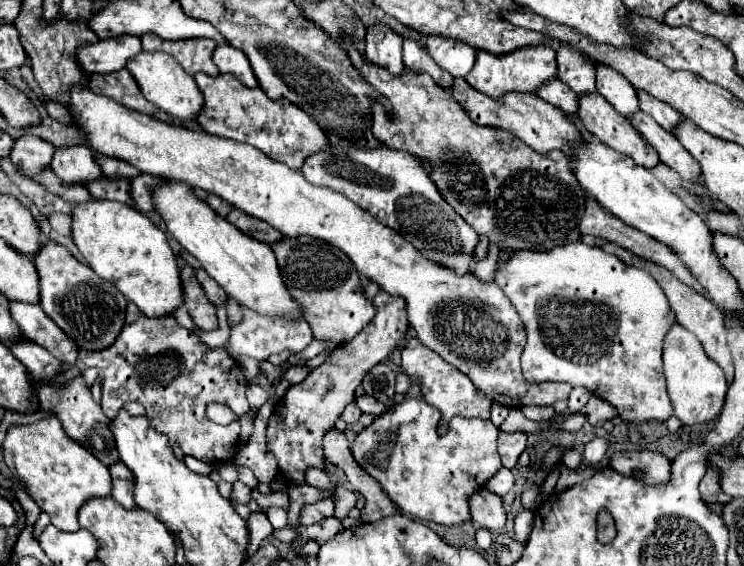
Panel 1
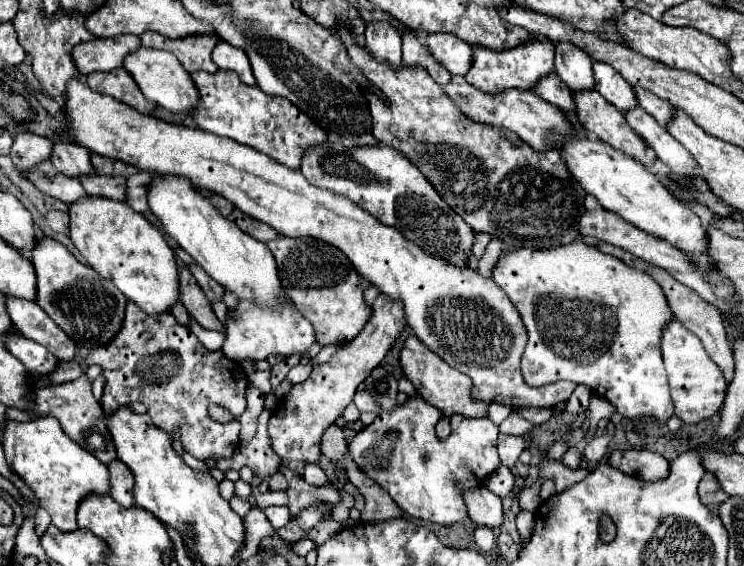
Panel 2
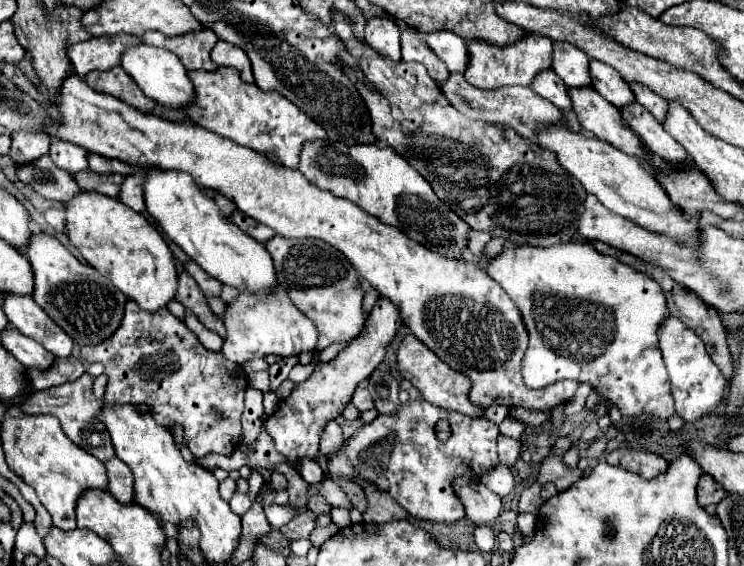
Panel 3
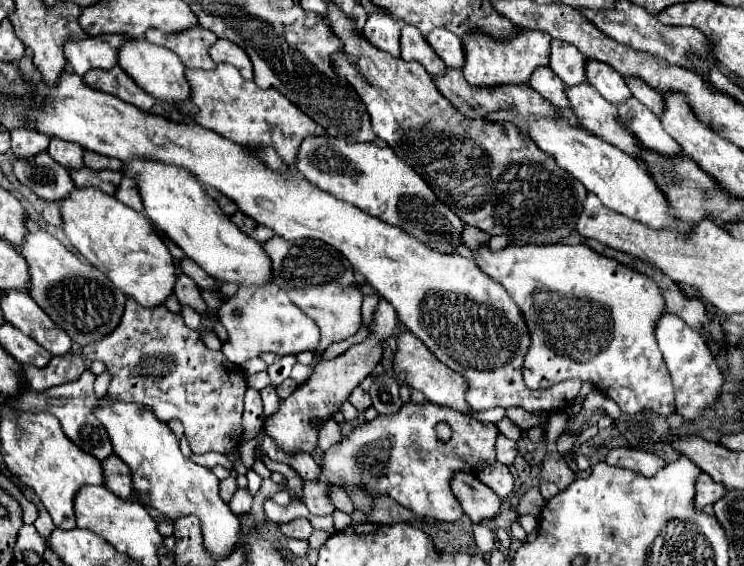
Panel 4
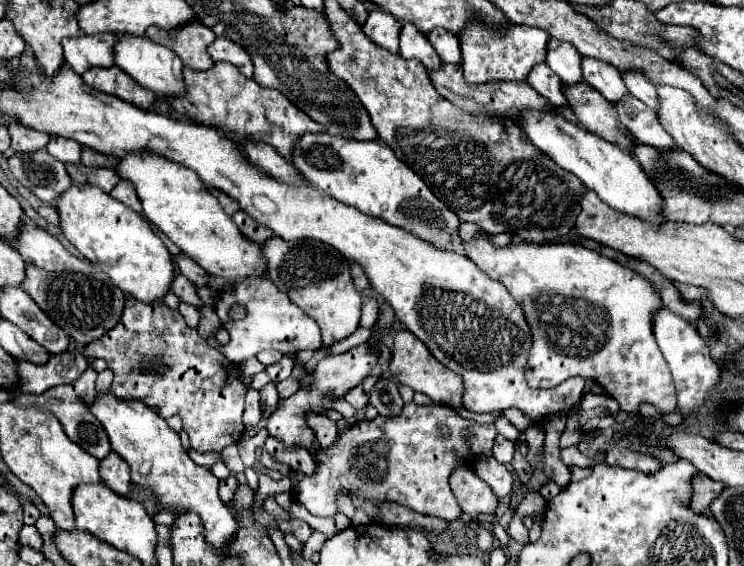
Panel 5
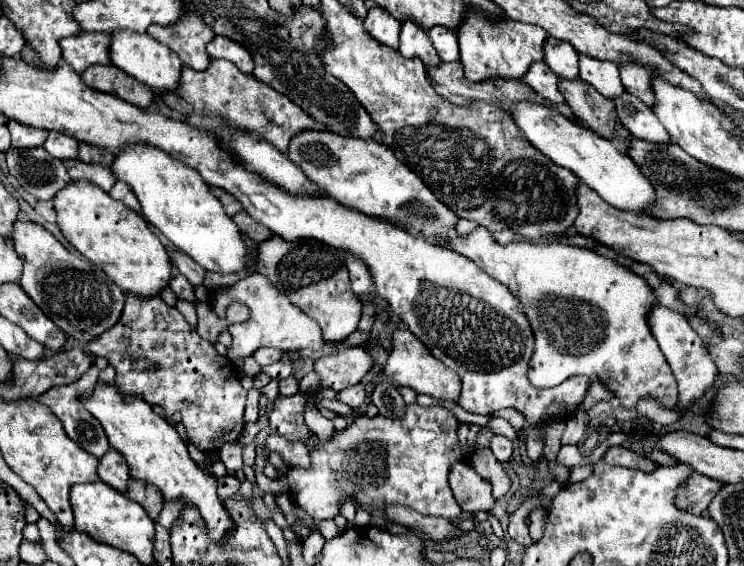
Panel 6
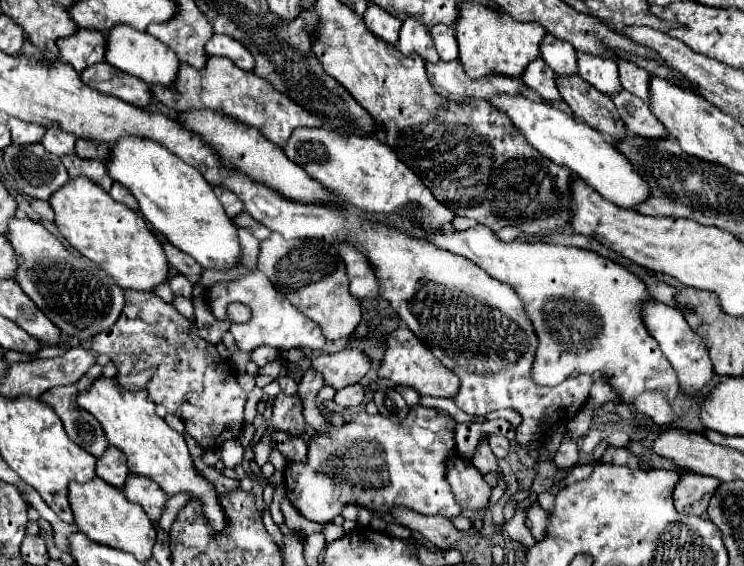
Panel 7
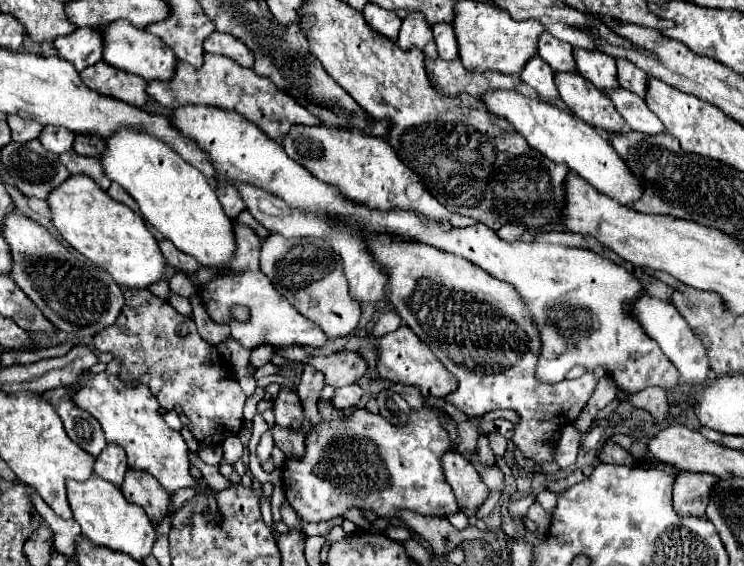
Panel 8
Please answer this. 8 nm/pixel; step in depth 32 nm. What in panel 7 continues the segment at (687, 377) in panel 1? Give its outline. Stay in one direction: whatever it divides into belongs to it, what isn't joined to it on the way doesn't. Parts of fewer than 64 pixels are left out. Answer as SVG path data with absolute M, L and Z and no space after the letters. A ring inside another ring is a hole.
M648 300L646 304L642 304L642 322L648 330L648 334L652 334L652 338L658 342L660 350L666 354L666 358L670 360L670 364L674 366L674 370L678 372L678 380L680 386L688 392L696 392L702 390L714 376L712 370L712 362L708 358L708 352L704 348L704 342L700 340L700 336L696 332L692 332L692 328L688 326L686 318L682 316L682 312L674 306L668 304L660 304L658 300Z

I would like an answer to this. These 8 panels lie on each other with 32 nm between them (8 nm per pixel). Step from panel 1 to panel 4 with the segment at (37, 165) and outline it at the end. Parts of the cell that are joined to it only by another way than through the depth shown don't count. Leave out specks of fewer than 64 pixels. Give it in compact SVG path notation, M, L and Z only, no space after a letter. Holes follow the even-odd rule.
M14 128L10 130L10 136L14 156L36 156L44 152L50 142L50 136L44 136L42 132L30 128Z

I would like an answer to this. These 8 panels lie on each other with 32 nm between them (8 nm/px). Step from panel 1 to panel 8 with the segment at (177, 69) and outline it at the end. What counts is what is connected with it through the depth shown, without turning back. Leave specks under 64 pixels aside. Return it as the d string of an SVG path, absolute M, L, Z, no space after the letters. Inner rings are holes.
M114 20L108 24L108 28L98 28L102 36L102 46L104 46L104 62L124 70L142 76L146 82L150 80L168 80L172 78L172 72L176 68L176 56L172 48L168 48L158 36L152 36L146 30L134 28L128 24L128 20Z

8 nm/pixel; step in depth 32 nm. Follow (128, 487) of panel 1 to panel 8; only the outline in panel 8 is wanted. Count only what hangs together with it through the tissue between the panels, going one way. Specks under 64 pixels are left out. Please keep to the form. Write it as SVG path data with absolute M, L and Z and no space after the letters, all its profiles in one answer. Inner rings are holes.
M106 444L104 452L100 452L100 456L94 462L94 474L116 486L122 484L126 470L128 470L126 456L124 450L118 448L118 444Z

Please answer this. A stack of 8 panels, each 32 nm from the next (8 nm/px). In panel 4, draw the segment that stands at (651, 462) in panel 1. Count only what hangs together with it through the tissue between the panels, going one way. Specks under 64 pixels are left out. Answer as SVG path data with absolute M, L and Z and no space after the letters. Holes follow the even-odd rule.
M612 448L606 454L606 462L610 466L628 468L634 472L640 472L644 476L654 476L660 468L664 468L664 460L650 454L650 452L638 452L630 448Z

